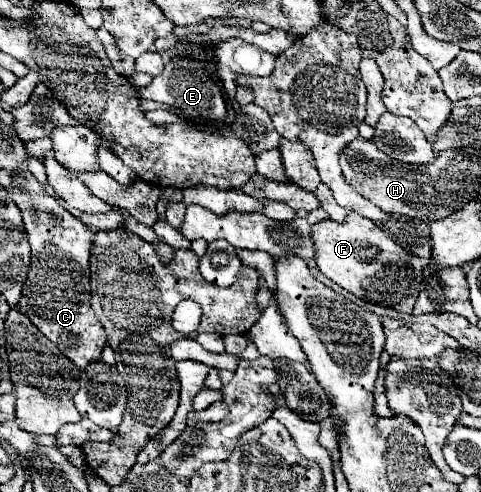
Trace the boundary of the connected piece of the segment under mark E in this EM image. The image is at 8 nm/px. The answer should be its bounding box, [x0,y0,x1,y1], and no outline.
[136,45,226,119]

